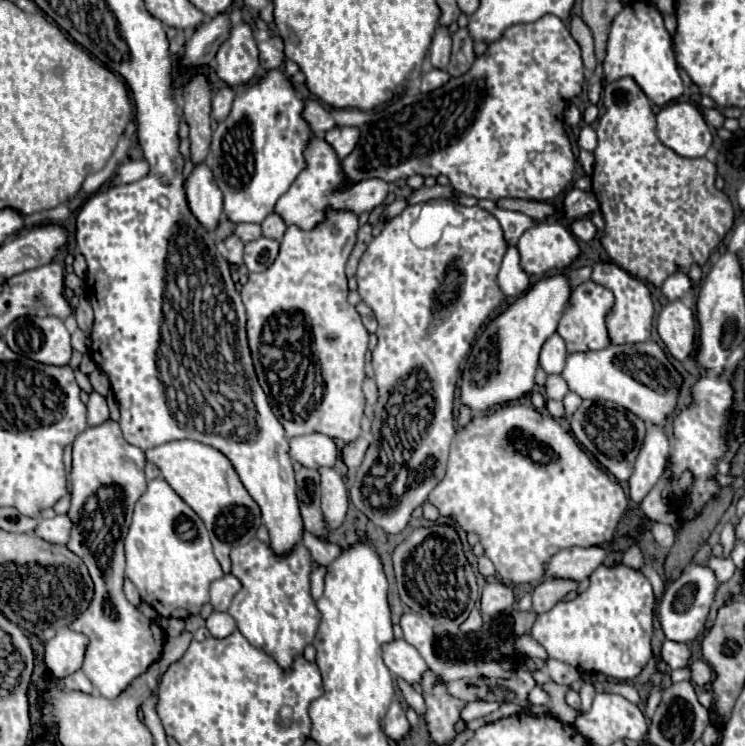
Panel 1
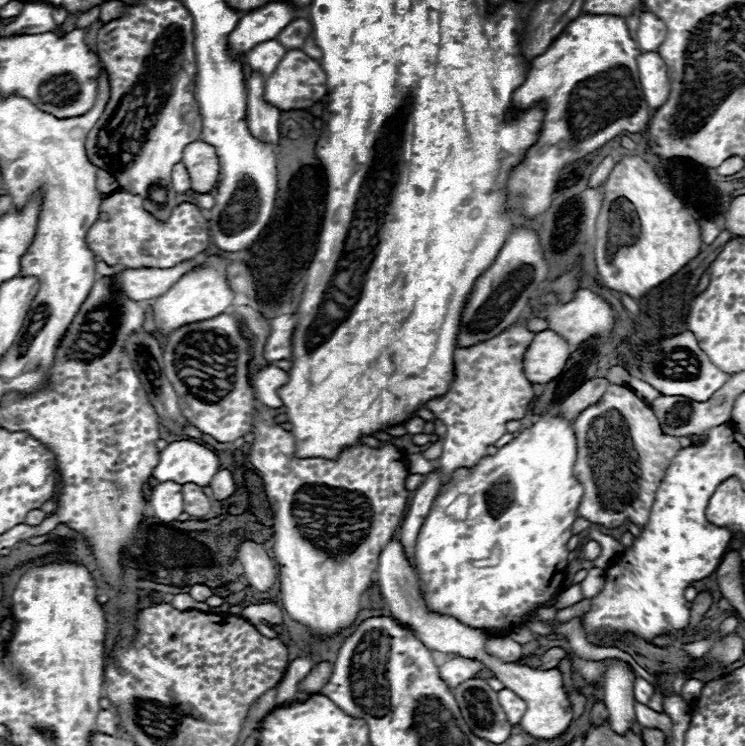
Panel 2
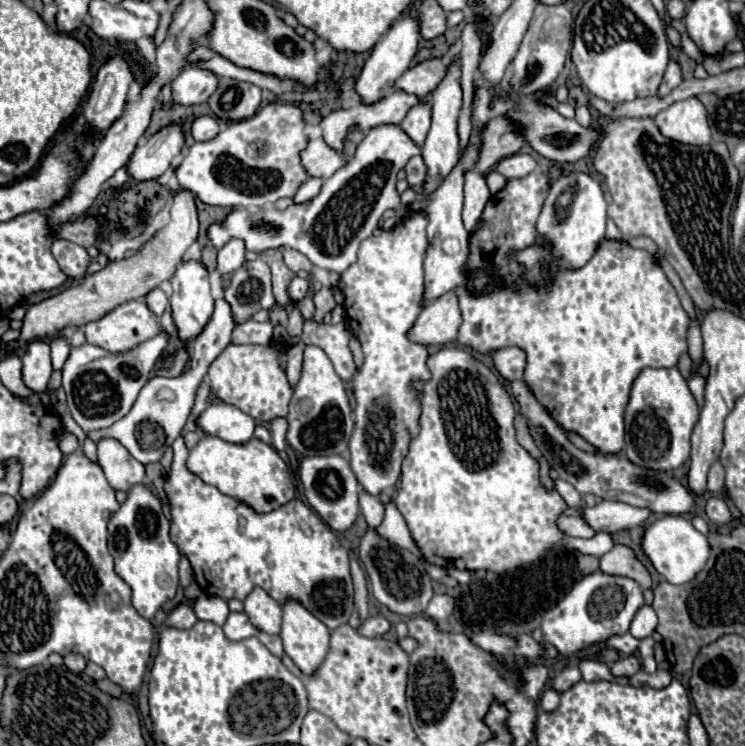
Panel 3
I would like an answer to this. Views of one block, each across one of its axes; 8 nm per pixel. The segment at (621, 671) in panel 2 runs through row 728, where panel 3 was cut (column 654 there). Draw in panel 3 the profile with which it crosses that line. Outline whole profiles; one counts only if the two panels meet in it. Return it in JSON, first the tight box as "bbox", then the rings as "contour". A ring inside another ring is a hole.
{"bbox":[630,606,658,640],"contour":[[[642,606],[642,608],[636,612],[636,616],[634,616],[632,624],[630,624],[630,634],[632,634],[634,638],[642,640],[642,638],[654,634],[656,624],[658,624],[658,618],[656,618],[654,610],[652,610],[650,606]]]}

